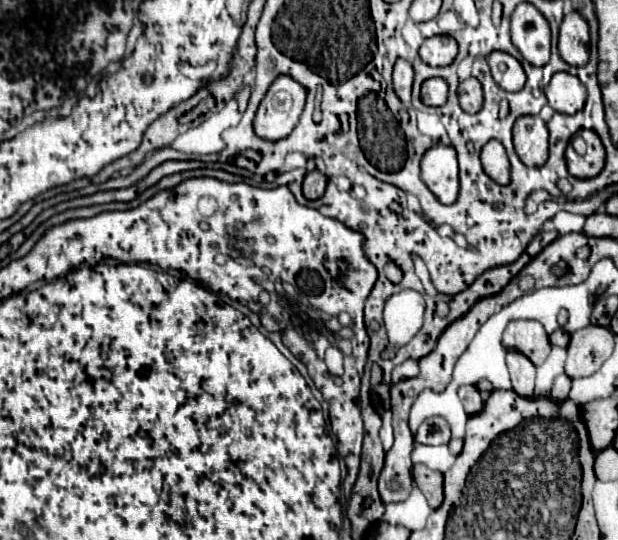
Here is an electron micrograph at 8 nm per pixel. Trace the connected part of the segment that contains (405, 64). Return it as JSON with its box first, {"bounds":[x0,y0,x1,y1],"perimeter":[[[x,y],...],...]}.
{"bounds":[394,58,414,106],"perimeter":[[[398,58],[396,64],[394,64],[394,90],[398,94],[398,98],[406,104],[406,106],[412,106],[410,104],[410,92],[412,92],[412,80],[414,80],[414,68],[408,60],[404,58]]]}

